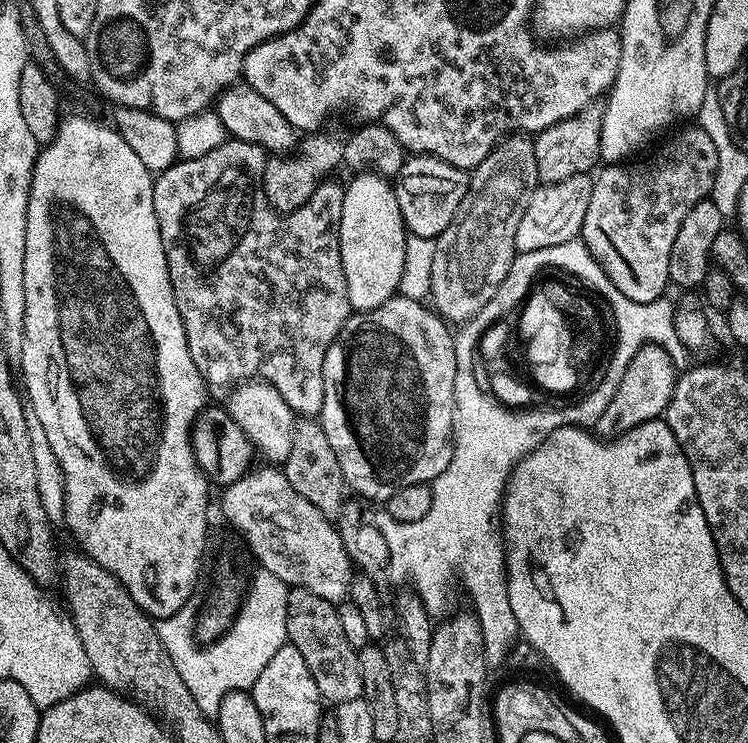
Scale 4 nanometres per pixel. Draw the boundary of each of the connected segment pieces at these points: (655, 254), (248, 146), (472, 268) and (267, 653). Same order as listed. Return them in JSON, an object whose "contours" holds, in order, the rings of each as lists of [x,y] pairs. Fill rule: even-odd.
{"contours":[[[[681,127],[681,132],[666,141],[649,160],[601,167],[592,182],[590,206],[586,206],[580,236],[606,270],[610,282],[634,302],[654,302],[667,293],[664,291],[670,288],[670,249],[674,238],[678,238],[682,218],[699,200],[712,195],[718,150],[714,150],[714,141],[706,130],[691,127]]],[[[229,138],[222,146],[210,150],[210,154],[202,154],[202,158],[177,159],[175,164],[155,177],[154,214],[158,218],[158,230],[162,234],[162,246],[166,250],[174,302],[178,306],[178,314],[182,314],[182,326],[186,330],[186,346],[190,346],[190,358],[194,358],[194,366],[198,366],[209,393],[213,397],[224,398],[236,385],[244,383],[245,380],[264,380],[267,384],[275,386],[282,398],[286,398],[286,406],[290,406],[297,417],[316,418],[320,415],[324,401],[322,370],[326,362],[326,350],[332,345],[334,338],[338,338],[342,326],[353,311],[346,290],[346,274],[342,270],[340,249],[340,219],[345,185],[339,184],[335,178],[325,179],[300,209],[286,214],[276,212],[267,201],[263,190],[263,170],[266,169],[269,157],[269,153],[254,142]]],[[[513,134],[503,137],[496,148],[490,154],[486,154],[486,158],[482,158],[482,162],[478,162],[476,168],[471,169],[468,178],[468,189],[458,206],[458,210],[454,214],[454,218],[450,222],[450,226],[446,226],[446,230],[442,230],[442,234],[435,237],[434,245],[436,244],[436,249],[432,252],[432,265],[428,268],[428,288],[432,291],[431,307],[449,325],[459,326],[464,321],[474,318],[474,314],[478,314],[478,310],[482,310],[482,306],[486,306],[486,302],[490,302],[490,298],[496,293],[498,286],[502,286],[502,278],[506,278],[506,270],[510,270],[514,258],[518,255],[516,243],[514,242],[514,234],[518,234],[518,222],[522,222],[522,214],[526,214],[526,206],[537,187],[538,177],[536,174],[536,159],[534,158],[534,143],[524,134]]],[[[257,567],[255,571],[252,580],[250,576],[247,581],[235,620],[214,643],[201,646],[196,639],[198,608],[195,603],[183,604],[176,613],[158,624],[160,637],[178,674],[198,703],[198,708],[211,720],[217,719],[224,696],[236,690],[249,691],[267,662],[274,658],[283,644],[288,643],[286,602],[289,585],[284,584],[282,578],[274,578],[270,570]]]]}

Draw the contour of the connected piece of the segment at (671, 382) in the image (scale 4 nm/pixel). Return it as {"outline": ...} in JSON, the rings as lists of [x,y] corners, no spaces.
{"outline":[[[644,344],[642,350],[638,350],[638,354],[630,358],[630,366],[626,366],[626,374],[622,374],[622,382],[618,382],[618,390],[614,390],[610,406],[606,406],[602,418],[598,418],[594,426],[595,435],[601,438],[615,438],[648,420],[663,417],[674,394],[677,375],[677,365],[673,364],[665,348],[657,344]]]}

